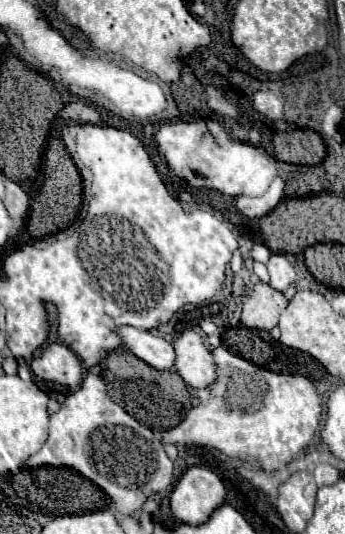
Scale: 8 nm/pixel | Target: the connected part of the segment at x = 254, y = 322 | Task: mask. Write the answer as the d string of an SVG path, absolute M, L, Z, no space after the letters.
M257 282L251 296L243 304L241 322L247 328L257 330L271 330L277 326L281 312L287 308L289 300L283 296L283 292L271 288L269 284Z

